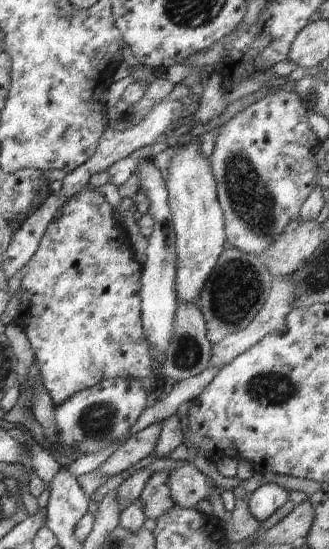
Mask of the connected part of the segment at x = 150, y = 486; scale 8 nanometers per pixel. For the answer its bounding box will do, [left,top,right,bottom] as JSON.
[139,470,175,522]

